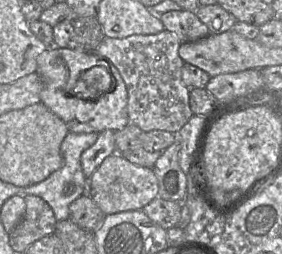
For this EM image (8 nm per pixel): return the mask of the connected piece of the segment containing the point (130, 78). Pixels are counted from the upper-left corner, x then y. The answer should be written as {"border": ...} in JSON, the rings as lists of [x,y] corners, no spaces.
{"border":[[[164,29],[154,35],[132,35],[126,38],[105,37],[96,54],[112,62],[118,69],[128,91],[130,124],[144,132],[164,130],[177,134],[194,115],[190,102],[190,89],[182,81],[184,61],[179,55],[181,42]]]}

